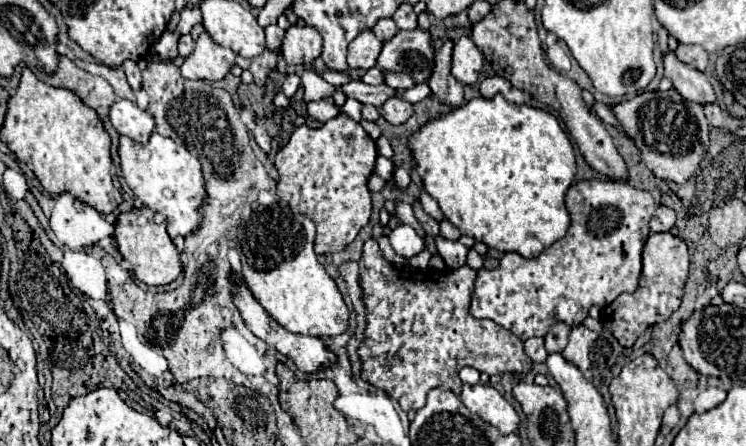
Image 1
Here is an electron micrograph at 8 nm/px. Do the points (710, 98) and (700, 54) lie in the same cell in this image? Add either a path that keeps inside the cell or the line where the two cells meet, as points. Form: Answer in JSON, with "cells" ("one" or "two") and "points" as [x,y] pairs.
{"cells":"two","points":[[674,52],[676,58],[680,59],[680,62],[700,72],[708,72]]}

